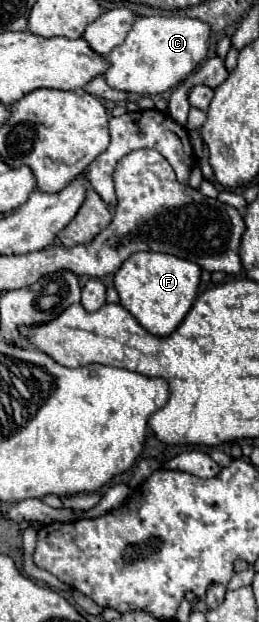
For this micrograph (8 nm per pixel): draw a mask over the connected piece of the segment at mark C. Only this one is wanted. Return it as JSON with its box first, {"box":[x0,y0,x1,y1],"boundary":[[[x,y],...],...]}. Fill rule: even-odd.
{"box":[103,16,211,94],"boundary":[[[141,16],[135,20],[125,42],[117,46],[107,60],[111,68],[103,74],[115,90],[135,94],[163,94],[183,82],[205,60],[209,52],[211,28],[199,18],[185,16]]]}

